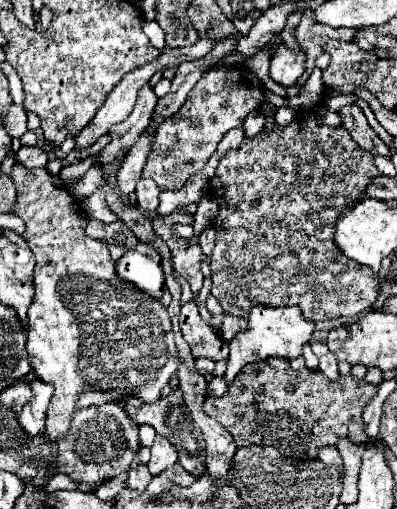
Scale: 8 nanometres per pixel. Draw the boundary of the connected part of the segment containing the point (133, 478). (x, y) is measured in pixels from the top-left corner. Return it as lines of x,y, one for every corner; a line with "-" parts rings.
139,464
137,468
131,468
129,470
129,480
127,480
127,484
129,484
129,488
133,488
133,490
137,490
137,492
143,492
145,488
147,488
147,484
151,482
151,472
147,470
147,466
145,464

